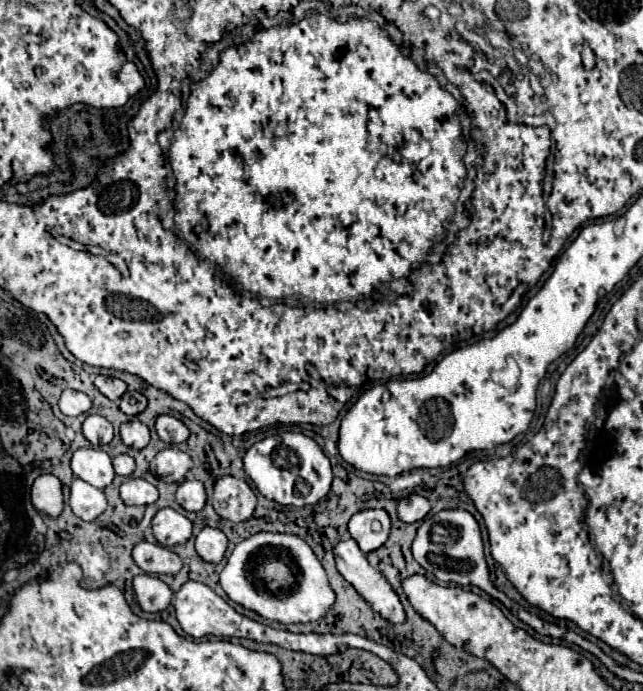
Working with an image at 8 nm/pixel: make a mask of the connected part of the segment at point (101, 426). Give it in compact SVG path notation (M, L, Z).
M87 415L83 421L83 435L91 445L107 445L113 439L113 425L101 415Z

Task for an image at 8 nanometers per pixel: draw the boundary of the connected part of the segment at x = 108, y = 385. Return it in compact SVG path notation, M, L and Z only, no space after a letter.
M97 375L97 377L95 377L95 387L97 387L105 397L109 397L111 401L117 401L117 399L125 393L125 389L127 389L127 385L125 385L121 379L105 377L105 375Z

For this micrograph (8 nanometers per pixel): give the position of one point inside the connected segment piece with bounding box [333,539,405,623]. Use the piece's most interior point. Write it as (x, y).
(351, 562)

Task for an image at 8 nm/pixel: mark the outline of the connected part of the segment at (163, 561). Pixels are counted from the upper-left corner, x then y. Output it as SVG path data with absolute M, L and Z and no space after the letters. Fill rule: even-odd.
M141 541L133 547L133 561L145 573L157 573L157 575L163 575L163 573L175 575L183 567L183 561L179 559L177 553L169 551L163 545L155 545L147 541Z

